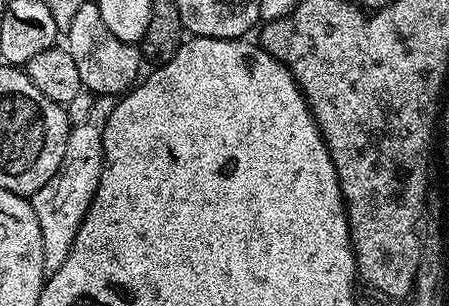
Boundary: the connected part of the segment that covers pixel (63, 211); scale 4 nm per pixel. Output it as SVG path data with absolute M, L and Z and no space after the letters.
M101 96L96 99L89 112L89 118L72 127L67 139L65 158L57 174L53 174L53 178L49 178L49 182L45 182L45 186L41 186L41 190L37 190L35 195L30 197L33 210L37 214L37 223L41 226L41 247L45 249L44 273L61 270L61 262L69 258L69 250L77 238L77 230L81 230L81 222L93 202L103 169L105 122L116 103L116 97L113 96Z

